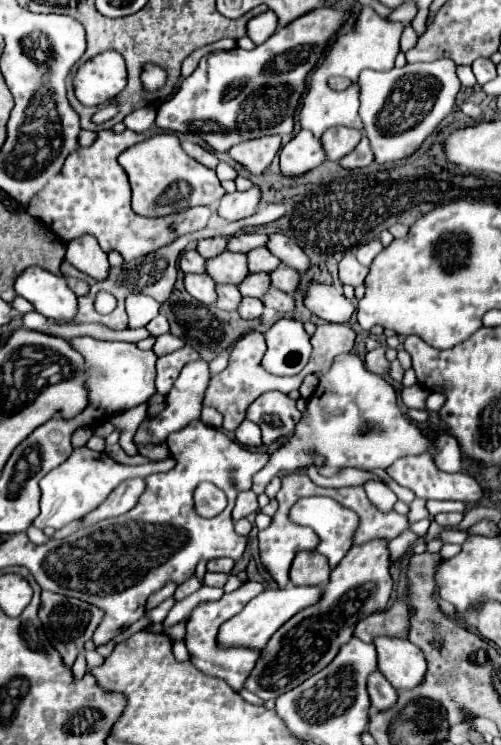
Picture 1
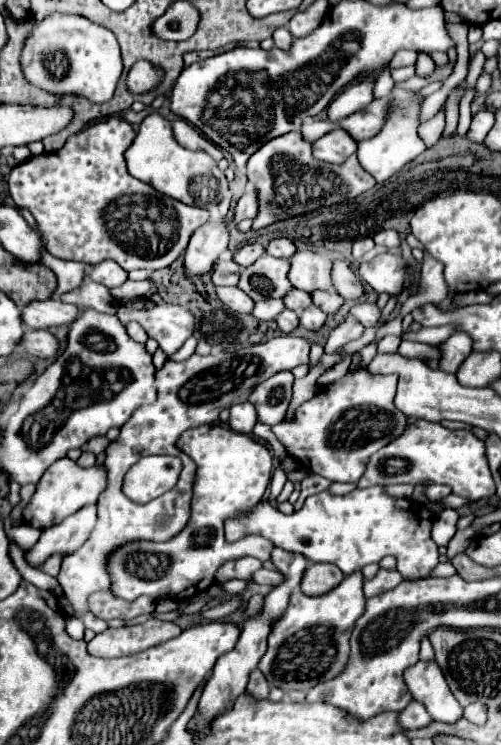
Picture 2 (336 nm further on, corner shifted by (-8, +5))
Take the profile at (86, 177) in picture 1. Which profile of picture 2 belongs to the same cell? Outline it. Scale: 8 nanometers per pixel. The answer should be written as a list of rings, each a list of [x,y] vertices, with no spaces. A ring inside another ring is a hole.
[[[112,115],[112,117],[102,119],[100,123],[94,123],[94,125],[86,127],[86,129],[82,129],[82,131],[76,133],[76,135],[72,135],[60,151],[30,157],[28,161],[18,163],[18,165],[10,171],[10,177],[8,177],[10,197],[14,199],[14,203],[16,203],[18,209],[28,209],[28,211],[34,215],[34,219],[38,221],[38,227],[40,227],[42,235],[46,237],[46,249],[48,249],[48,253],[52,253],[54,257],[60,257],[60,259],[84,261],[84,263],[88,263],[88,265],[96,265],[96,263],[100,263],[100,261],[104,261],[104,259],[112,259],[112,261],[116,261],[124,271],[132,271],[132,269],[152,269],[152,271],[156,271],[156,269],[164,269],[164,267],[168,267],[172,261],[176,261],[178,255],[186,249],[186,245],[188,245],[188,241],[190,241],[190,237],[192,237],[192,233],[194,233],[200,225],[204,225],[204,223],[208,221],[210,213],[208,213],[206,209],[202,209],[202,207],[190,207],[190,205],[184,205],[184,203],[180,203],[180,201],[176,201],[176,199],[172,199],[172,197],[166,197],[166,195],[158,193],[154,187],[150,187],[148,183],[138,181],[138,179],[134,179],[134,177],[128,173],[128,167],[126,167],[126,161],[124,161],[124,151],[126,151],[128,145],[134,141],[134,137],[136,137],[134,127],[132,127],[128,121],[124,121],[122,117]]]

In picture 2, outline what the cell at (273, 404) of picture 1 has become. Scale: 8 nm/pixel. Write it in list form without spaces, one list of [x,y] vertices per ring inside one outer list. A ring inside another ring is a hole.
[[[280,371],[252,391],[250,403],[256,407],[258,419],[262,423],[276,425],[284,419],[292,401],[292,383],[294,375],[290,371]]]

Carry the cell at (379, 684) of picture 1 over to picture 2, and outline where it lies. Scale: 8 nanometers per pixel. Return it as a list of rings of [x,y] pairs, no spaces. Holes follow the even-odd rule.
[[[410,701],[400,713],[398,713],[398,721],[400,721],[400,727],[402,729],[420,729],[420,727],[426,727],[432,717],[428,715],[428,711],[422,707],[422,703],[418,701]]]

